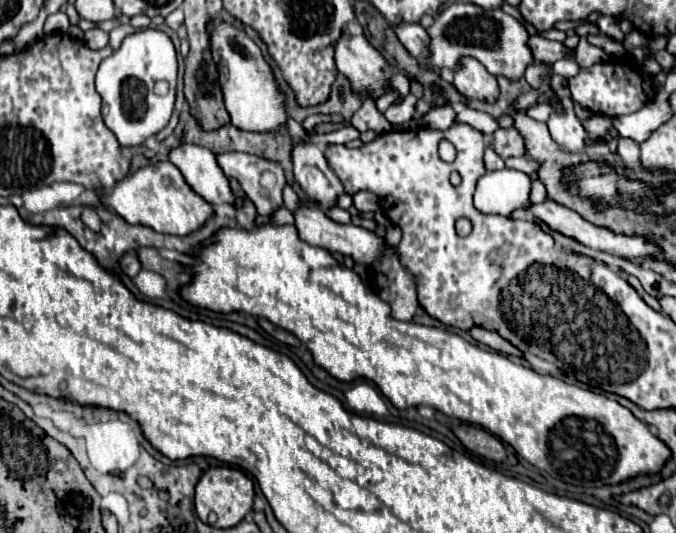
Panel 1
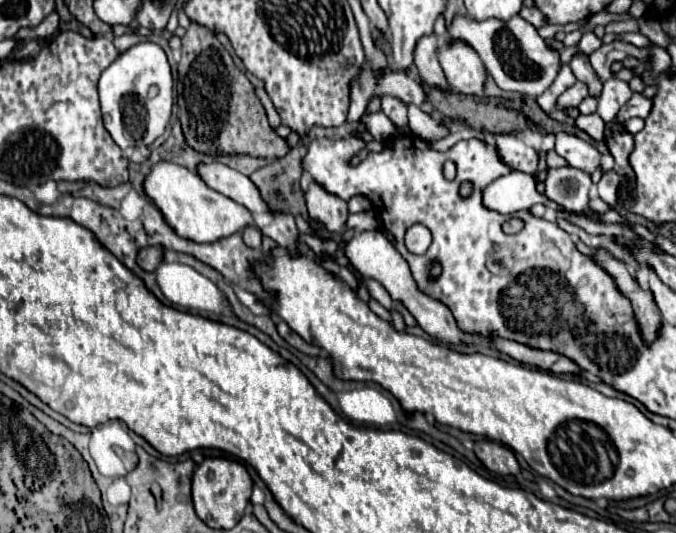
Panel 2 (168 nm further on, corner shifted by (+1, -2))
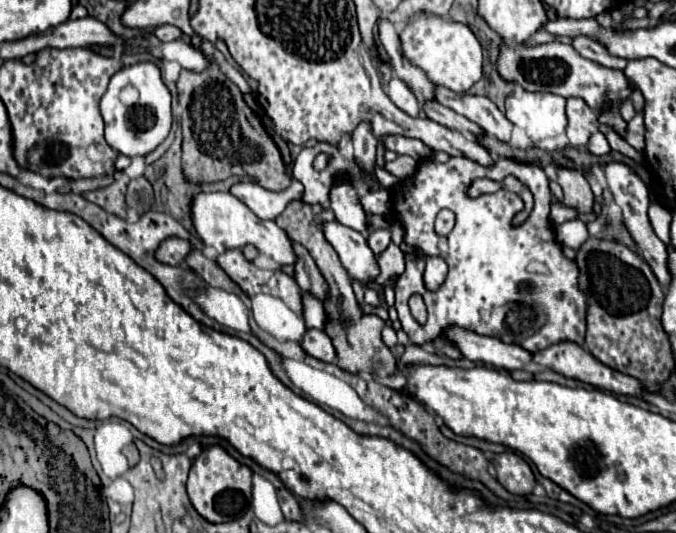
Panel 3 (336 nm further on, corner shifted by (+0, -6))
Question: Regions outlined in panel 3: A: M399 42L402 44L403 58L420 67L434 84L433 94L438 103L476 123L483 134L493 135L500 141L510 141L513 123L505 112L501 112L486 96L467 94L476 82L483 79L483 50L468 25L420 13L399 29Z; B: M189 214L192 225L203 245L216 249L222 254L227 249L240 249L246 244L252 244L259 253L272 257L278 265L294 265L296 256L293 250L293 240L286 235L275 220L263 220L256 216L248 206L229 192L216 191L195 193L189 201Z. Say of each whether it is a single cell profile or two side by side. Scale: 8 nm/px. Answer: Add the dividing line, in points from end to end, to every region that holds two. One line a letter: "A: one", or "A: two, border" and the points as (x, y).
A: two, border (434, 84), (447, 86), (451, 90), (466, 94)
B: one

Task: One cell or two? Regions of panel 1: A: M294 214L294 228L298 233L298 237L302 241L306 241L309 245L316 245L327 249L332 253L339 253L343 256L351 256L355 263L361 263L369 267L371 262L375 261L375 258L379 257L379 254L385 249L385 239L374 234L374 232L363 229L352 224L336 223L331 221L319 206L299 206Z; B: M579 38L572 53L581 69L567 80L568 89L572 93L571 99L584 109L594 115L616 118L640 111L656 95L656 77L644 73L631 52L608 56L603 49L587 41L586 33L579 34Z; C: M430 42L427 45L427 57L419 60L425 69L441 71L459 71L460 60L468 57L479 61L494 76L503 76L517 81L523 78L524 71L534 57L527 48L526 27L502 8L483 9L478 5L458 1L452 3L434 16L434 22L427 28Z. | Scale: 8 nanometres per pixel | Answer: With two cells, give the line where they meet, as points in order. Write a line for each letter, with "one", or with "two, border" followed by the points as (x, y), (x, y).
A: one
B: two, border (609, 56), (606, 60), (600, 60), (581, 68)
C: one

